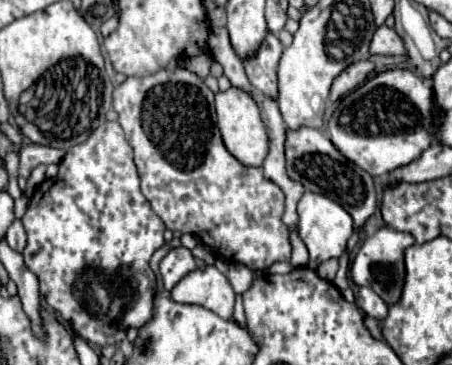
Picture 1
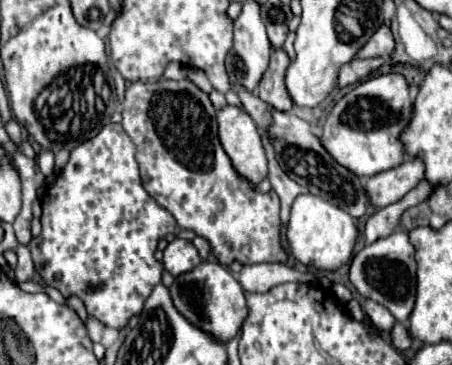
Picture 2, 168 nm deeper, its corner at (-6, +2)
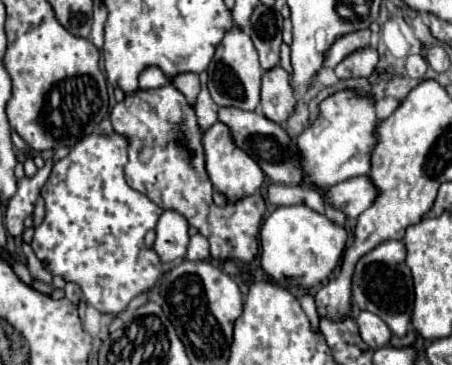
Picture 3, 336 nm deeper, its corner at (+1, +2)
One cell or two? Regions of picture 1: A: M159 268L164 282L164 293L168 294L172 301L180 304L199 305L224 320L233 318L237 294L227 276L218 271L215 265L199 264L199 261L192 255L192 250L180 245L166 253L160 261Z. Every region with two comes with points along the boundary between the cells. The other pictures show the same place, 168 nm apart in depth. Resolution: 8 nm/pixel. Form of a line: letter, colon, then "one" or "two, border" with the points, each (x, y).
A: two, border (198, 263), (193, 270), (188, 272), (166, 293)

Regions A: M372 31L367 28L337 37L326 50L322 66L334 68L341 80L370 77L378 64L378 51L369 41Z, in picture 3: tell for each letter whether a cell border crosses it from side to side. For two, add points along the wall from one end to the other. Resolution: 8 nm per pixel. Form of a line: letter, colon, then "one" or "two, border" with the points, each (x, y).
A: two, border (371, 44), (349, 52), (334, 68)

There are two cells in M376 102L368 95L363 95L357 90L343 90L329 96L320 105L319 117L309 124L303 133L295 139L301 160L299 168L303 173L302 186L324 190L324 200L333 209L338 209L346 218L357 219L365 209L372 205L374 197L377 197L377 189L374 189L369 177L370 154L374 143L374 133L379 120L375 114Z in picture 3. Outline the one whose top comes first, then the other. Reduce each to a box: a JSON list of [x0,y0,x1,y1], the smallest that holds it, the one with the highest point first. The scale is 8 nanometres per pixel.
[[295,90,379,190],[323,176,377,219]]

